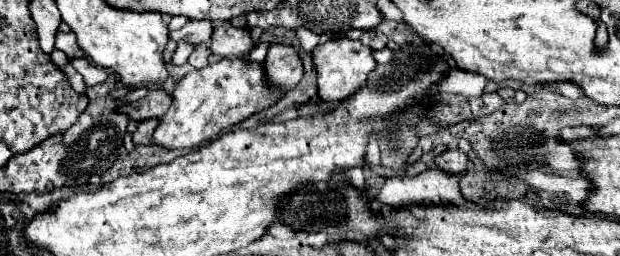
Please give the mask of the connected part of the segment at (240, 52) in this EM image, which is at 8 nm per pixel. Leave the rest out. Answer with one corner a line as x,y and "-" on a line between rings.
223,23
211,35
211,51
221,57
245,57
253,49
251,33
247,27
233,27

